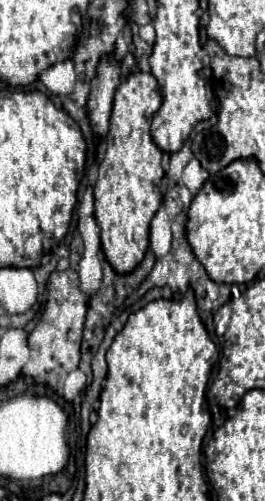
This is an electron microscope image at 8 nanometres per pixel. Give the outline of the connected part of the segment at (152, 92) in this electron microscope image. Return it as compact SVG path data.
M132 73L126 77L114 95L114 107L110 117L110 131L106 135L106 157L98 169L98 183L94 187L96 199L96 223L100 227L102 249L106 259L116 271L132 271L148 249L150 219L162 205L162 179L164 169L160 165L162 151L150 137L150 123L162 103L158 81L152 73Z

